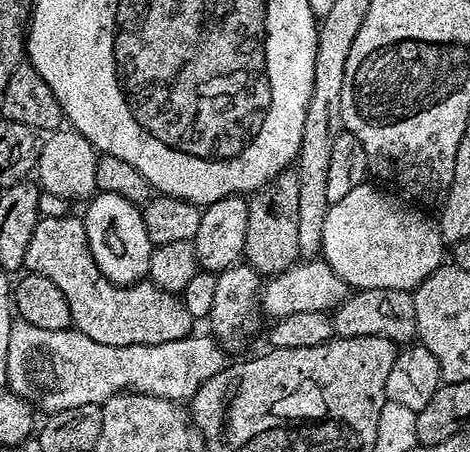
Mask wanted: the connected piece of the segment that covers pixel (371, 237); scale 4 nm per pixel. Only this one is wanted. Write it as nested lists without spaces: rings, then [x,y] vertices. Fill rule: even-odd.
[[[365,181],[327,210],[321,257],[350,288],[411,291],[444,262],[445,244],[438,226],[399,199]]]

